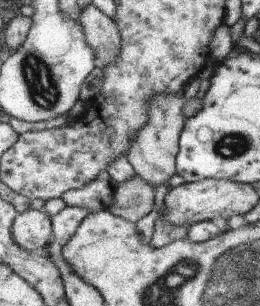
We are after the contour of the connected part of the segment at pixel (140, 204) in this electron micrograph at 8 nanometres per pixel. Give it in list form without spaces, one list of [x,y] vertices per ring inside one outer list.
[[[134,175],[121,185],[115,185],[112,204],[108,209],[124,220],[139,222],[155,208],[155,189],[140,175]]]

